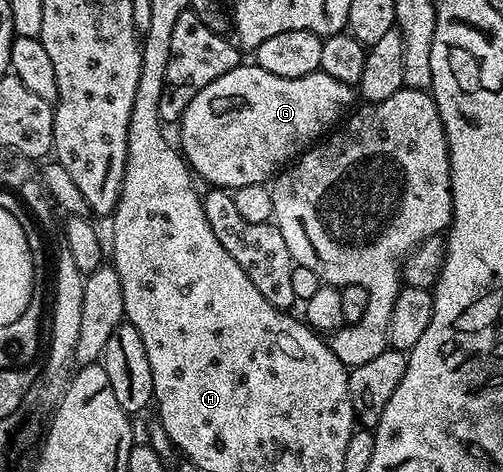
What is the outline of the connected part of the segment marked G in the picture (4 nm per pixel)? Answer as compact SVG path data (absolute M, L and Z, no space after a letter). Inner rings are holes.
M241 64L218 76L213 82L199 87L191 95L193 98L189 97L185 101L184 109L178 114L178 146L193 175L197 179L205 178L209 187L231 192L250 184L264 184L312 146L321 137L319 134L323 130L331 131L349 113L352 94L354 98L353 87L323 72L287 78L274 76L274 72L266 72L255 64Z

